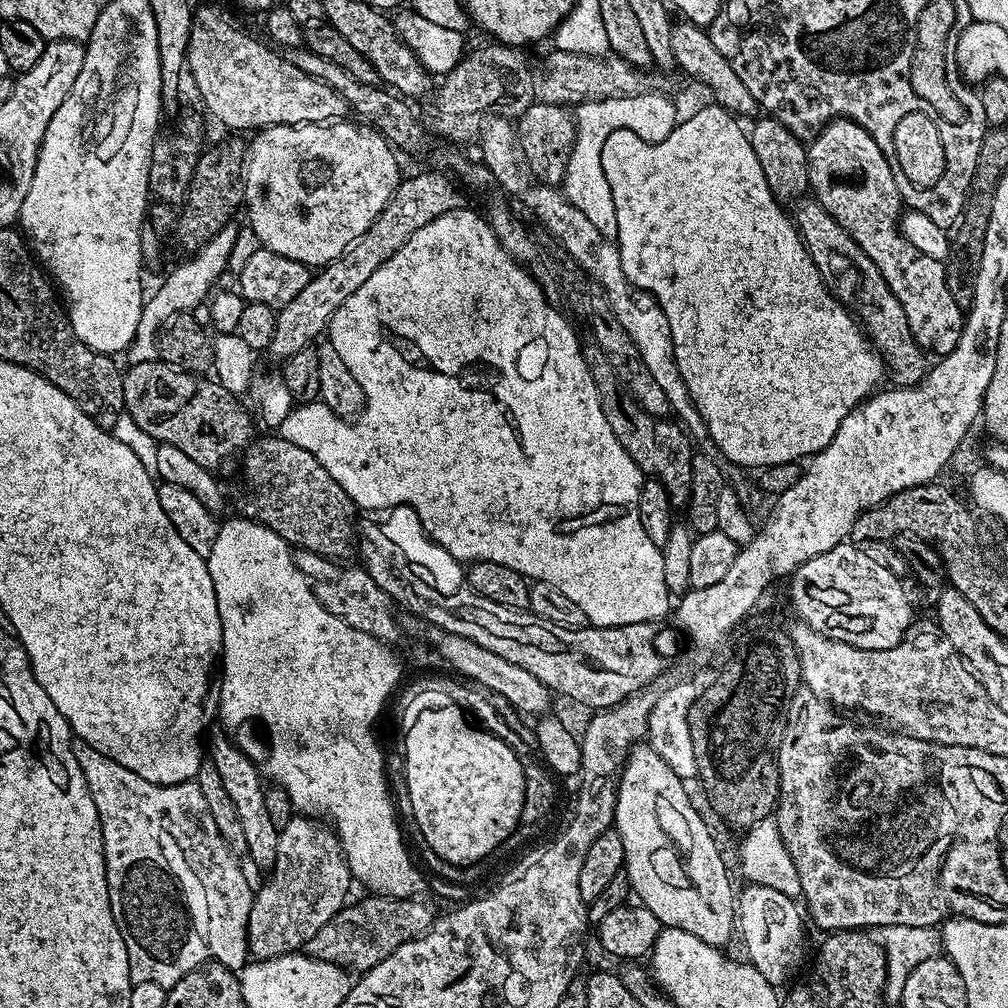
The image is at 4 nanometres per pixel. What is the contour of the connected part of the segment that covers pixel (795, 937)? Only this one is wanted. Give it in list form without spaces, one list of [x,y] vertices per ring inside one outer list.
[[[748,884],[744,888],[736,898],[737,929],[742,936],[747,959],[773,987],[781,987],[780,984],[797,968],[804,952],[804,920],[799,905],[793,897],[769,887]]]

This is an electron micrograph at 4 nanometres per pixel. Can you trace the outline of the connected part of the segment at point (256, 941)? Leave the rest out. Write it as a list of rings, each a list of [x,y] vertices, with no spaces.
[[[294,815],[285,825],[281,825],[278,832],[277,859],[288,862],[289,873],[286,878],[277,878],[274,872],[269,873],[264,884],[253,893],[250,917],[247,919],[248,951],[253,959],[269,960],[303,949],[304,943],[347,905],[348,892],[354,882],[335,831],[309,815]]]

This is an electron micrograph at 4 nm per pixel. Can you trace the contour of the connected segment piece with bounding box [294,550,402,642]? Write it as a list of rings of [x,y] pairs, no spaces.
[[[303,550],[295,553],[294,561],[296,569],[303,576],[307,576],[319,604],[330,614],[340,616],[342,622],[346,622],[346,626],[354,626],[354,630],[360,630],[362,634],[370,634],[385,642],[393,642],[392,640],[402,636],[401,625],[392,617],[394,608],[388,595],[376,585],[370,574],[364,572],[363,567],[343,568],[344,564],[335,559]]]

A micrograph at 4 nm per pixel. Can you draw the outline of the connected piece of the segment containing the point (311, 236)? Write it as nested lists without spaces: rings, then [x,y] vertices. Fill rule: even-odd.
[[[329,122],[327,124],[272,124],[268,128],[261,128],[255,133],[256,136],[248,144],[248,158],[244,166],[244,203],[243,207],[248,208],[248,224],[252,232],[257,236],[259,243],[268,248],[274,254],[290,258],[294,262],[302,262],[308,268],[319,270],[325,264],[334,262],[351,244],[382,214],[384,207],[390,202],[394,190],[400,185],[402,173],[400,164],[396,161],[397,153],[387,136],[381,136],[375,128],[363,123],[348,124],[349,122]]]

